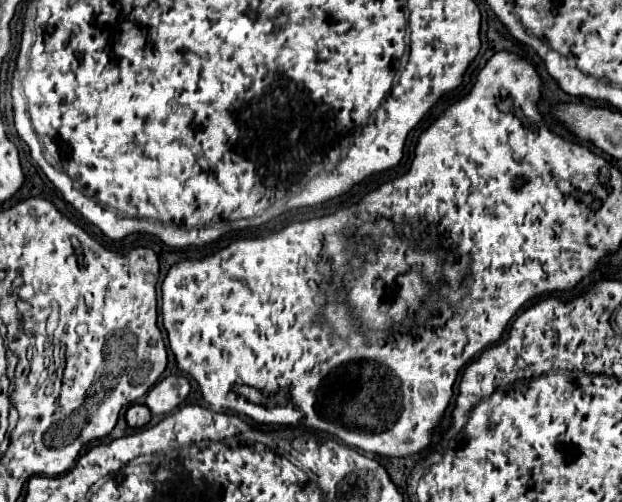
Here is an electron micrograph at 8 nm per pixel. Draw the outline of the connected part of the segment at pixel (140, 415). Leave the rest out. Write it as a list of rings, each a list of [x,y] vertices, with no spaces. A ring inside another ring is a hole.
[[[135,403],[135,405],[131,405],[131,407],[127,409],[127,415],[125,415],[125,417],[127,417],[127,425],[129,425],[129,427],[143,427],[143,425],[149,423],[151,411],[149,411],[147,405]]]

